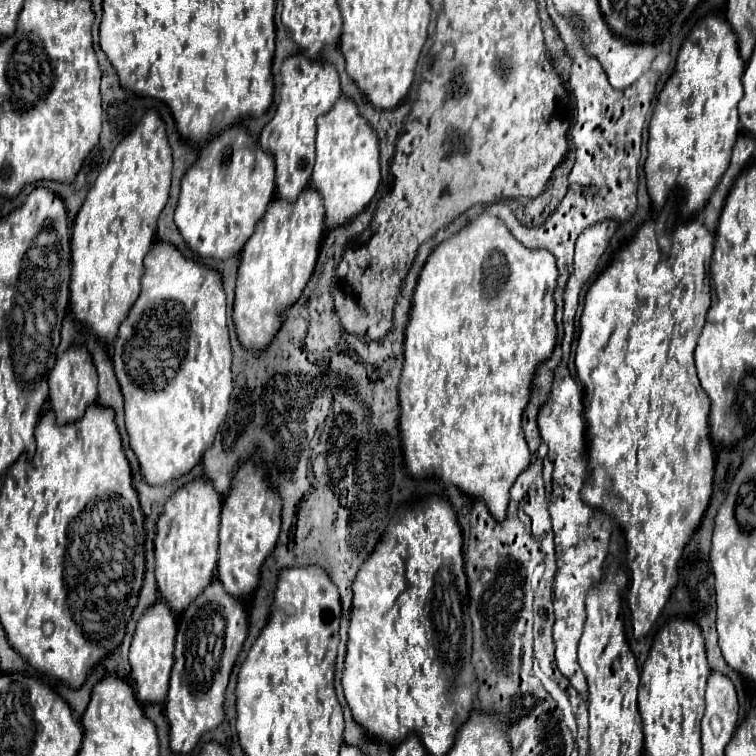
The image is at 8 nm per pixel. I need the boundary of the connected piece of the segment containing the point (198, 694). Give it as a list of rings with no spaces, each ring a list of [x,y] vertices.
[[[212,580],[212,584],[178,616],[174,666],[170,674],[170,690],[164,702],[166,718],[170,720],[172,752],[188,754],[206,730],[212,730],[222,722],[224,692],[246,638],[246,608],[238,598],[224,590],[220,580]]]

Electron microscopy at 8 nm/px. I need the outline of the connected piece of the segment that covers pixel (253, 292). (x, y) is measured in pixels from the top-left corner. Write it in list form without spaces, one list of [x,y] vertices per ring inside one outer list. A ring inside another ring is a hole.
[[[306,186],[296,202],[274,198],[256,224],[254,234],[240,252],[240,268],[234,300],[234,324],[238,340],[244,348],[262,350],[268,346],[274,330],[278,330],[280,312],[294,304],[306,288],[324,236],[322,196],[312,186]]]

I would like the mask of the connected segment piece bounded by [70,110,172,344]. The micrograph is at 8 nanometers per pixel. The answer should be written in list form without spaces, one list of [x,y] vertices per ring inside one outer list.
[[[148,110],[148,112],[142,116],[142,120],[136,124],[134,132],[128,134],[128,136],[116,146],[116,150],[114,150],[114,154],[110,156],[106,168],[98,174],[96,182],[94,182],[92,188],[88,190],[86,200],[84,200],[84,204],[82,204],[82,208],[80,208],[78,216],[76,216],[76,220],[74,220],[74,226],[72,226],[72,244],[70,244],[70,246],[72,246],[70,306],[72,306],[74,318],[76,318],[78,322],[82,322],[84,326],[92,328],[94,334],[96,334],[102,342],[106,342],[106,344],[112,342],[112,340],[116,338],[116,334],[118,334],[118,326],[122,324],[122,320],[126,318],[128,310],[132,308],[132,304],[136,302],[136,298],[138,298],[138,294],[140,294],[140,280],[142,280],[142,276],[144,276],[144,256],[148,254],[150,246],[152,246],[154,240],[156,240],[156,238],[154,238],[154,234],[156,234],[156,220],[158,220],[158,216],[160,216],[160,212],[162,212],[162,208],[164,208],[164,204],[166,204],[166,200],[168,200],[168,192],[170,192],[170,172],[172,172],[172,150],[170,150],[170,144],[168,144],[166,126],[164,126],[164,122],[162,122],[162,118],[158,116],[156,110]]]

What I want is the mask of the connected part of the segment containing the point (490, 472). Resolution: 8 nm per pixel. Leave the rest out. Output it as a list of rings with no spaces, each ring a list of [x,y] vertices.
[[[482,214],[468,226],[464,226],[458,234],[444,240],[436,250],[430,254],[426,266],[422,268],[422,274],[418,278],[418,286],[414,290],[414,306],[410,310],[410,322],[406,328],[406,340],[404,340],[404,368],[402,368],[402,380],[400,380],[400,430],[402,430],[402,448],[406,454],[406,466],[416,478],[424,476],[438,476],[444,482],[450,482],[458,486],[464,494],[478,496],[486,502],[490,514],[502,522],[508,514],[508,502],[510,502],[510,490],[516,482],[516,478],[528,468],[530,464],[530,450],[526,446],[520,418],[528,402],[528,388],[532,380],[534,368],[548,360],[554,344],[556,344],[556,324],[554,324],[554,290],[556,290],[558,270],[554,256],[546,250],[526,250],[506,228],[506,224],[492,214]]]

